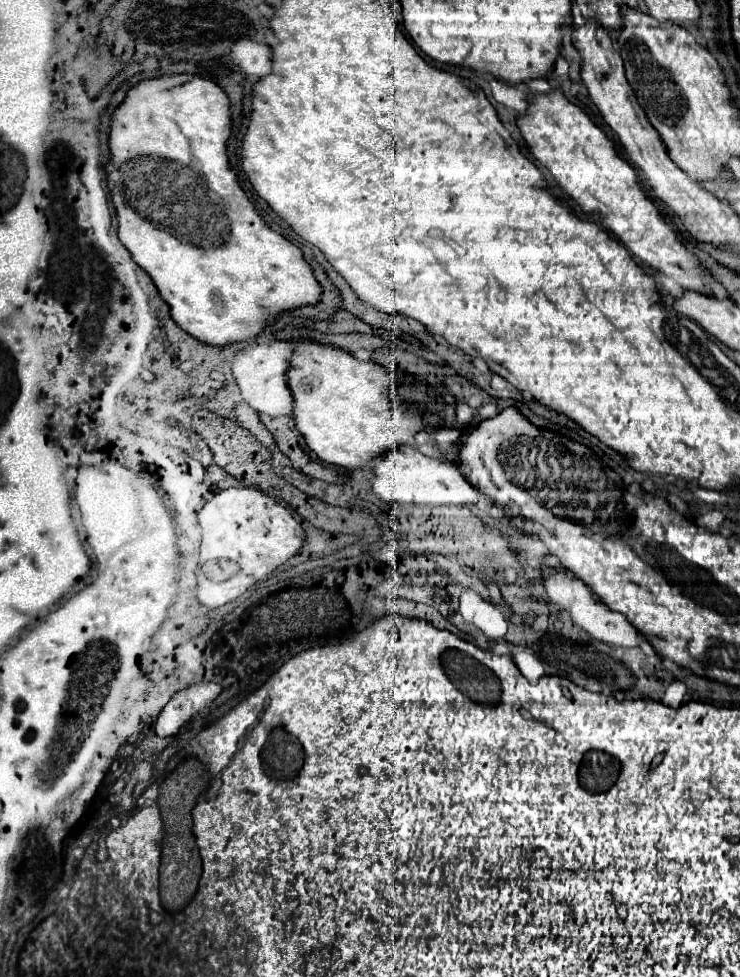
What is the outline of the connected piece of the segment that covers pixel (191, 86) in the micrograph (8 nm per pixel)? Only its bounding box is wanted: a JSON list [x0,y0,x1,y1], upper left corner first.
[105,76,323,346]

